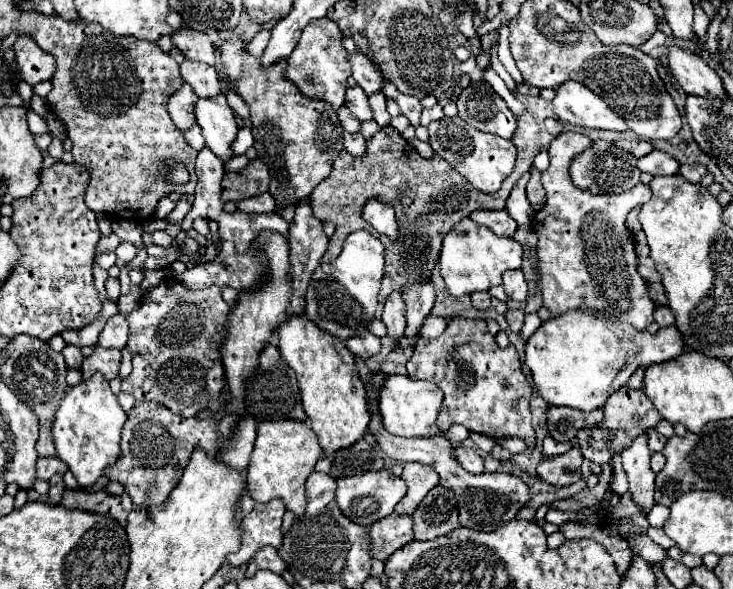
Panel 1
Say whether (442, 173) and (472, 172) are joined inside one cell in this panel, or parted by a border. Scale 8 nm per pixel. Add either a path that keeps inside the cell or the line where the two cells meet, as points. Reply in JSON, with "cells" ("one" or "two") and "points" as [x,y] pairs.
{"cells":"two","points":[[434,155],[446,160],[449,166],[452,166],[470,183],[470,187],[474,187],[479,192],[490,194]]}

